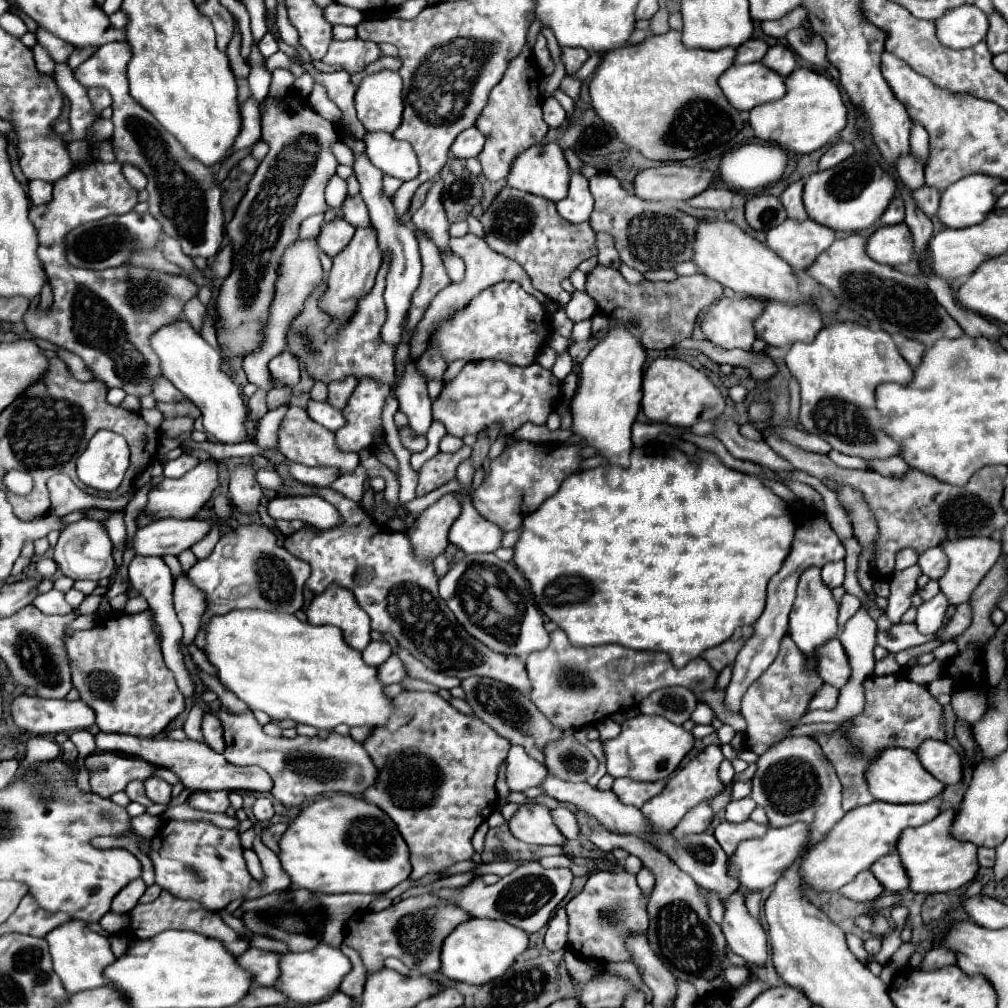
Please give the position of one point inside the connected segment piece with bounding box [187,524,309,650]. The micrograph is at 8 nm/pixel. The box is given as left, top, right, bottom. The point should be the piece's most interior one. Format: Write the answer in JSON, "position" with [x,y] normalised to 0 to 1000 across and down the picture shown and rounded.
{"position":[246,563]}

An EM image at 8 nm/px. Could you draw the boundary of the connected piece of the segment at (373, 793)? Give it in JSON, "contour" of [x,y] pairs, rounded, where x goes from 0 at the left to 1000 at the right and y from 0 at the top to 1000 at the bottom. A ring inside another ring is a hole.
{"contour":[[[402,685],[392,692],[392,696],[404,700],[410,706],[410,714],[392,726],[368,724],[368,730],[360,736],[362,744],[376,764],[372,780],[368,780],[368,784],[362,784],[360,792],[364,796],[372,796],[394,817],[400,833],[408,843],[410,865],[406,871],[414,873],[424,865],[439,865],[453,855],[467,853],[467,849],[471,847],[467,831],[475,817],[479,817],[491,806],[495,792],[491,784],[493,760],[503,752],[507,738],[491,728],[491,724],[487,724],[475,712],[461,710],[451,704],[436,688]]]}

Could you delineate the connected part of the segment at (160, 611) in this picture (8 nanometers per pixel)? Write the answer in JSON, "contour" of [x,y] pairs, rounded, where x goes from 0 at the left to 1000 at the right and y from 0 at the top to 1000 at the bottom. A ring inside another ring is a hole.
{"contour":[[[134,552],[128,560],[128,575],[130,575],[132,583],[146,593],[148,603],[154,607],[154,617],[156,617],[156,621],[160,625],[160,633],[162,633],[160,635],[160,645],[162,645],[164,659],[174,669],[176,681],[184,688],[184,692],[191,694],[193,692],[193,681],[191,681],[188,665],[184,663],[184,657],[182,657],[182,647],[180,647],[182,623],[180,623],[180,617],[178,617],[178,613],[174,609],[174,603],[172,603],[172,597],[170,597],[172,595],[172,571],[170,571],[166,560],[162,558],[162,554],[156,554],[156,552]]]}

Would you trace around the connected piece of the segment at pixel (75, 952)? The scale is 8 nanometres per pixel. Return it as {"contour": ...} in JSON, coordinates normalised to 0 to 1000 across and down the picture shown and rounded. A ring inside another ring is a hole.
{"contour":[[[66,913],[64,917],[51,923],[45,929],[45,933],[49,937],[49,944],[53,950],[53,962],[57,964],[57,968],[61,970],[61,974],[68,986],[98,980],[98,978],[106,976],[106,972],[102,970],[102,960],[108,958],[114,952],[114,948],[110,946],[108,933],[90,925],[86,915]]]}

